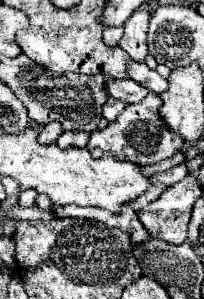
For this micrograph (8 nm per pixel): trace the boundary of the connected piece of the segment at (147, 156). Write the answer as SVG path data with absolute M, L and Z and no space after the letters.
M149 92L141 102L129 104L105 130L97 130L91 134L87 142L87 150L91 152L91 156L101 158L103 154L111 154L119 160L129 160L133 164L157 164L179 152L185 142L183 138L179 138L179 134L171 134L171 130L167 130L167 122L159 118L159 106L161 98L153 92Z

